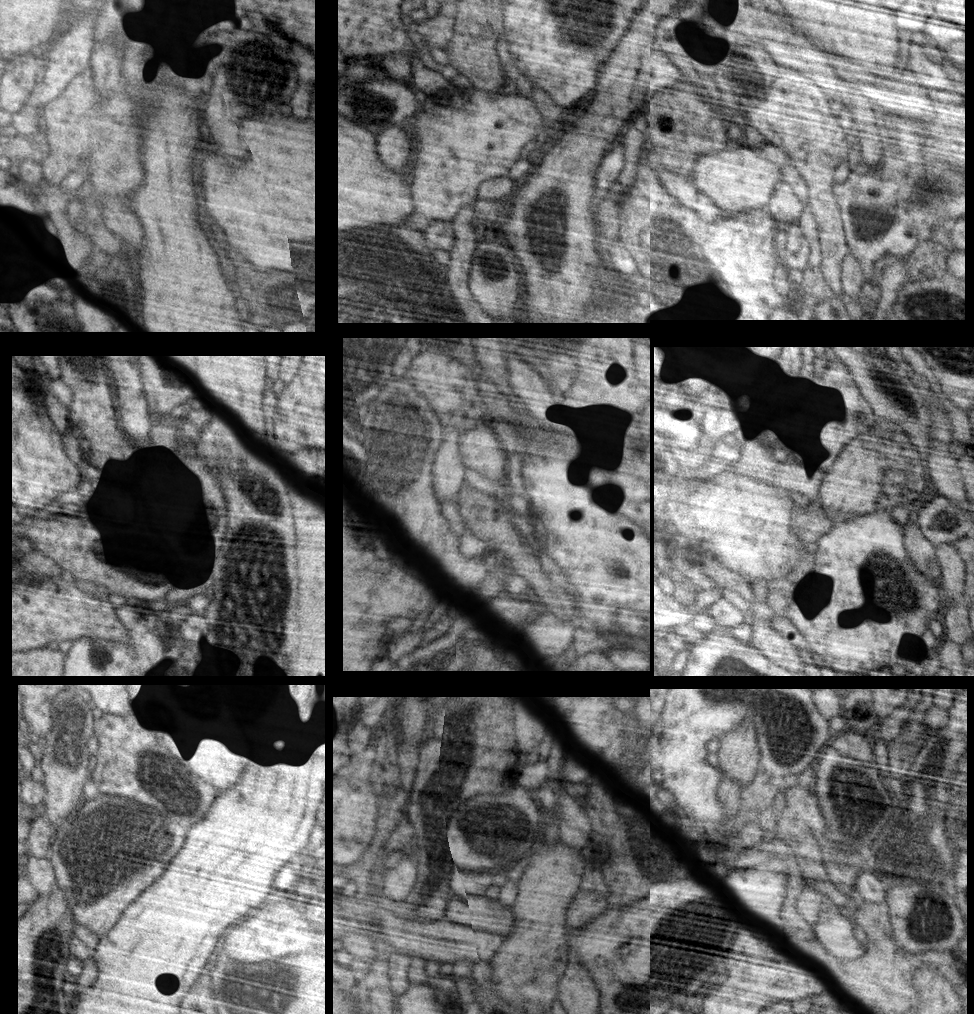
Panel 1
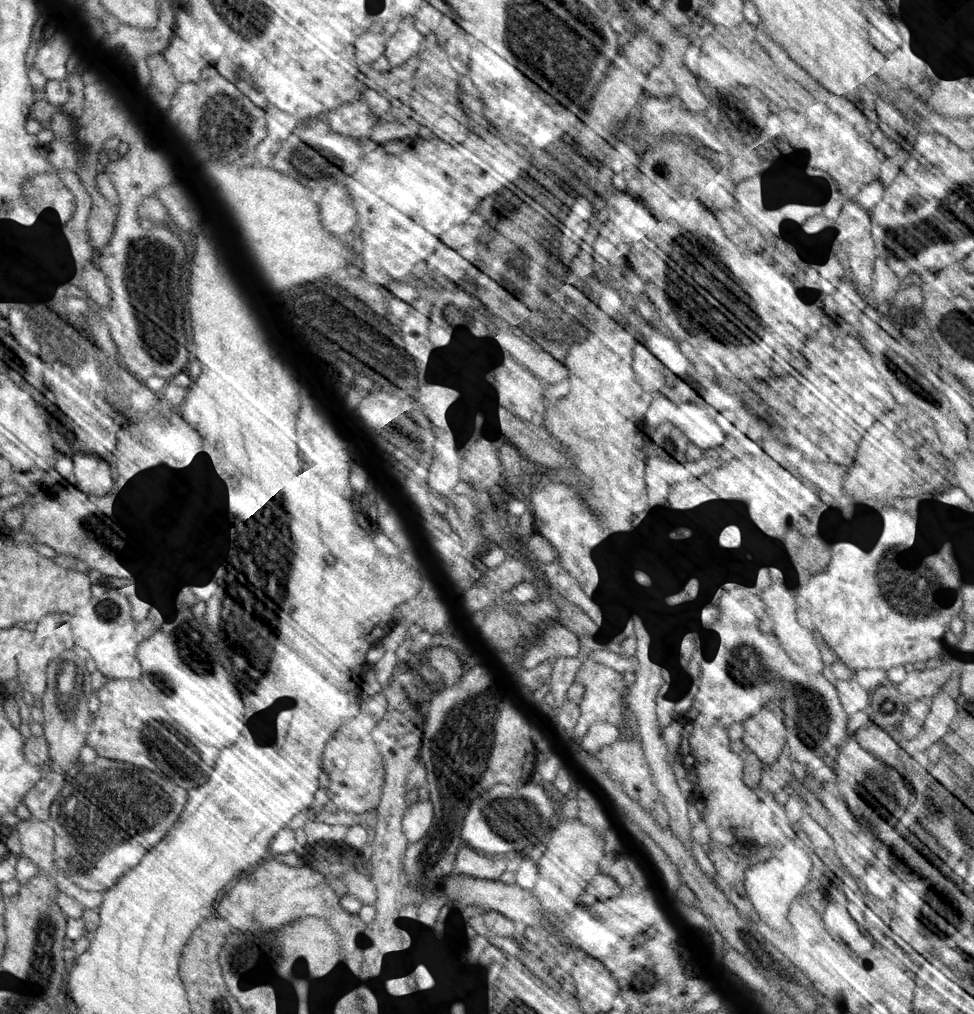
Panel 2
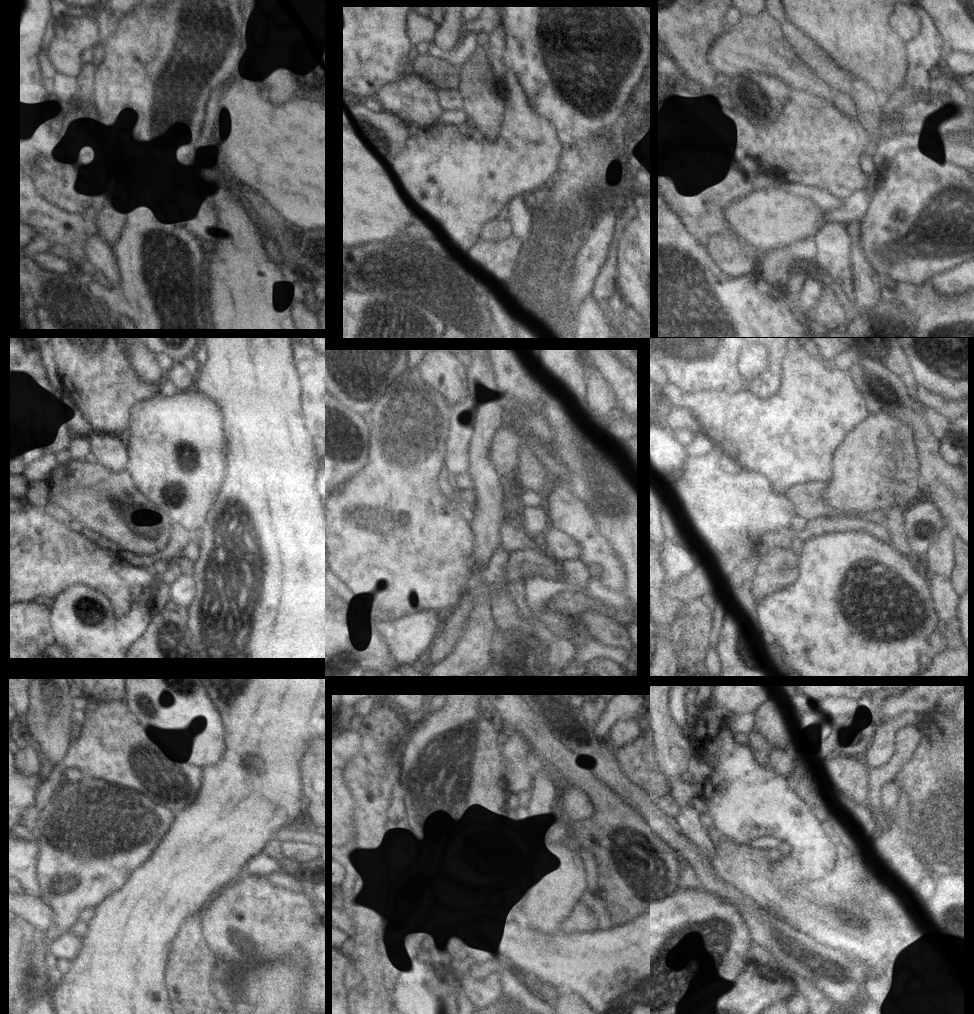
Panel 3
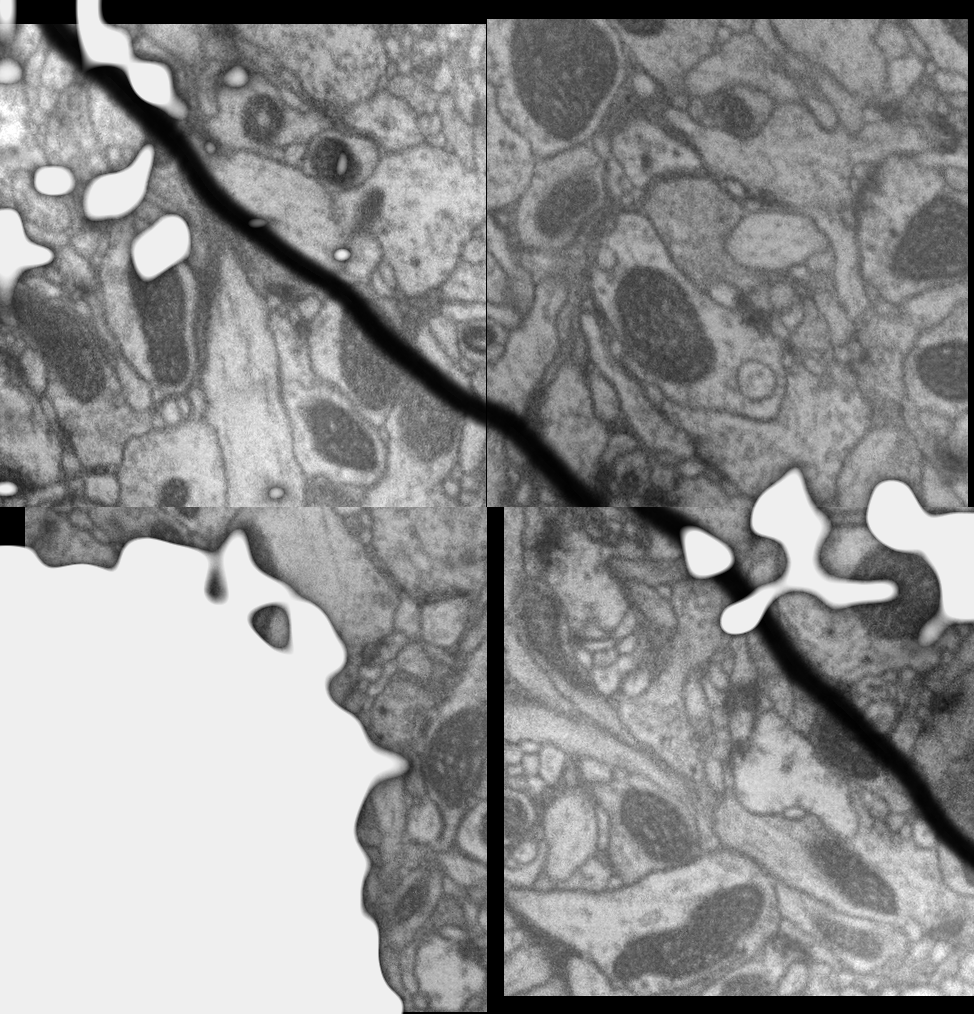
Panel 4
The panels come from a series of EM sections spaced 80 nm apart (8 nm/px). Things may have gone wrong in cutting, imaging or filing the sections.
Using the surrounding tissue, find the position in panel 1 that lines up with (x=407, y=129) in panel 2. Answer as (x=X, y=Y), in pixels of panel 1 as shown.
(x=448, y=77)

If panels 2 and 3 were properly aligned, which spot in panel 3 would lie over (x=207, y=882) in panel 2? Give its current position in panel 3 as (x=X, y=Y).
(x=192, y=901)

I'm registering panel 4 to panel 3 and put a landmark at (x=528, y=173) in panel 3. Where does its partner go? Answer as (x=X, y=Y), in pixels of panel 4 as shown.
(x=502, y=191)

